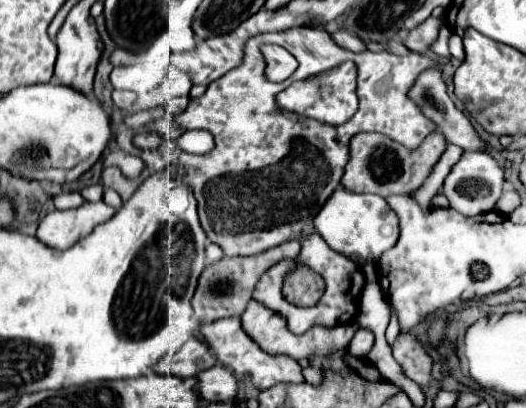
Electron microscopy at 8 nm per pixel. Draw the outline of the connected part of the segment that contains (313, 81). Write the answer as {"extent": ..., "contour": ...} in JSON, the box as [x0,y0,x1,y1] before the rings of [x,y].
{"extent":[277,61,357,123],"contour":[[[345,61],[329,71],[313,75],[303,81],[291,83],[285,91],[277,95],[277,101],[283,109],[295,111],[305,117],[319,119],[323,123],[345,123],[357,111],[357,95],[355,95],[355,67],[351,61]]]}

